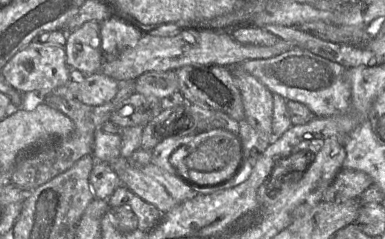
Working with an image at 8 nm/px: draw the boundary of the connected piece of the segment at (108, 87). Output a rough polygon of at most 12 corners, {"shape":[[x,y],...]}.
{"shape":[[100,71],[86,75],[78,100],[90,106],[110,102],[118,81]]}

